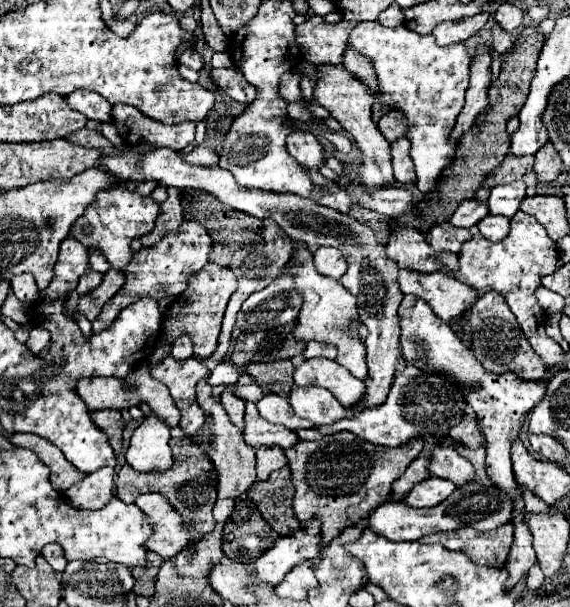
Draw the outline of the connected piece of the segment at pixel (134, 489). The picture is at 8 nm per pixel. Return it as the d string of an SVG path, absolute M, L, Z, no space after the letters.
M173 440L169 442L171 450L173 450L173 466L165 472L137 472L133 470L129 464L123 464L123 468L117 472L117 496L123 502L135 500L137 496L145 494L145 492L159 492L163 496L169 498L171 504L177 506L177 510L183 514L185 522L191 526L193 538L191 542L203 538L203 534L211 532L215 522L213 522L213 506L217 500L217 474L215 474L215 466L209 460L209 456L205 454L203 446L199 446L193 440Z

